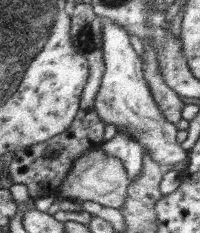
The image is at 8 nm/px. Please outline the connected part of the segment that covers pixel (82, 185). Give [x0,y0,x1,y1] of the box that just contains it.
[58,146,129,210]

